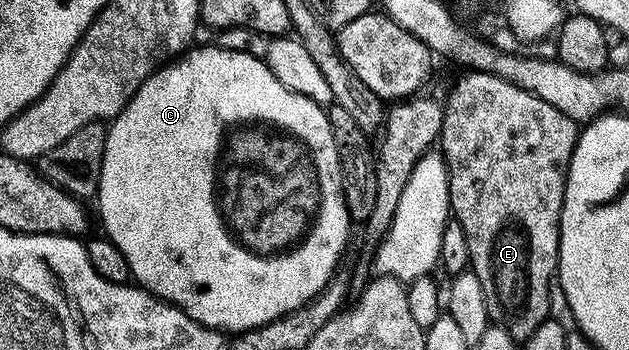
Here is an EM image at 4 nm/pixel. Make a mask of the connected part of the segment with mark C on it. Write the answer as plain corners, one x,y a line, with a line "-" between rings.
220,45
192,51
154,71
116,119
108,124
101,183
97,186
95,203
101,206
104,234
117,246
119,253
127,257
136,286
145,288
166,303
172,303
204,327
215,327
222,333
240,333
267,325
299,309
304,303
310,303
325,288
334,271
338,270
340,263
337,262
345,251
351,226
343,197
341,158
335,137
331,137
328,110
322,104
311,101
311,97
303,97
287,89
287,85
283,85
283,81
271,73
264,58

